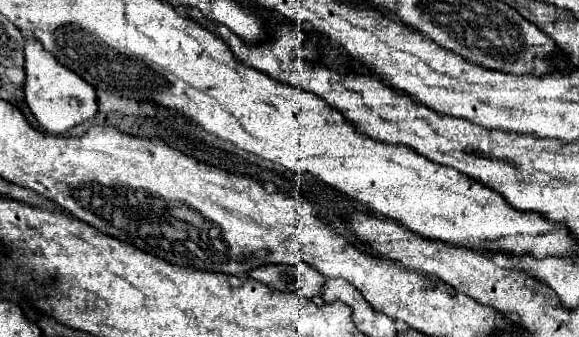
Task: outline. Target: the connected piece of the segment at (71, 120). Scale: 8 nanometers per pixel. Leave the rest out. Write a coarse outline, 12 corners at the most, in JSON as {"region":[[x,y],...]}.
{"region":[[26,44],[26,102],[46,132],[96,116],[96,90]]}

